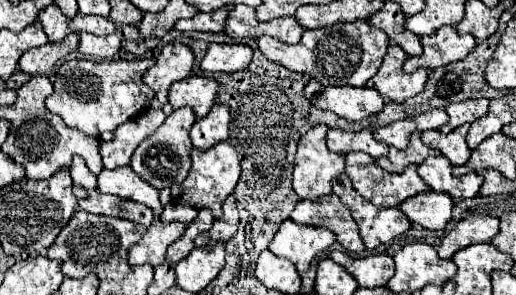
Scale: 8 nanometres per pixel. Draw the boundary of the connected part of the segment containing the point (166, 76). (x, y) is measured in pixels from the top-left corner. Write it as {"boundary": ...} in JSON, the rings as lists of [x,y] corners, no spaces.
{"boundary":[[[167,44],[157,56],[155,64],[143,74],[143,82],[155,92],[151,108],[163,108],[167,104],[167,92],[173,82],[191,74],[193,52],[185,44]]]}

